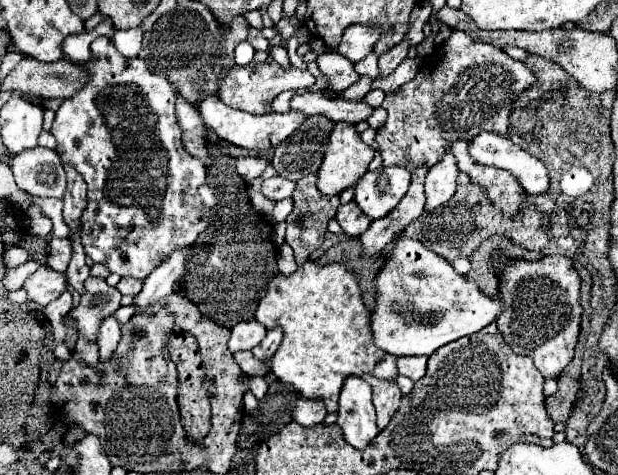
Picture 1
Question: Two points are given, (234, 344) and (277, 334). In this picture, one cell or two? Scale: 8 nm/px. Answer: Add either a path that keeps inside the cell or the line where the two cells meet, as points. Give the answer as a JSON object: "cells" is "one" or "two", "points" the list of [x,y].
{"cells":"two","points":[[251,351],[257,345],[259,345],[259,343],[261,343],[261,341],[266,337],[268,330]]}

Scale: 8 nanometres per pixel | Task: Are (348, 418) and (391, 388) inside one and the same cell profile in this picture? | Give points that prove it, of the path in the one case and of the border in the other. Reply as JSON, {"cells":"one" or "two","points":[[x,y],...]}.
{"cells":"two","points":[[362,378],[363,381],[366,381],[371,386],[372,389],[372,400],[376,411],[376,422],[380,432]]}

